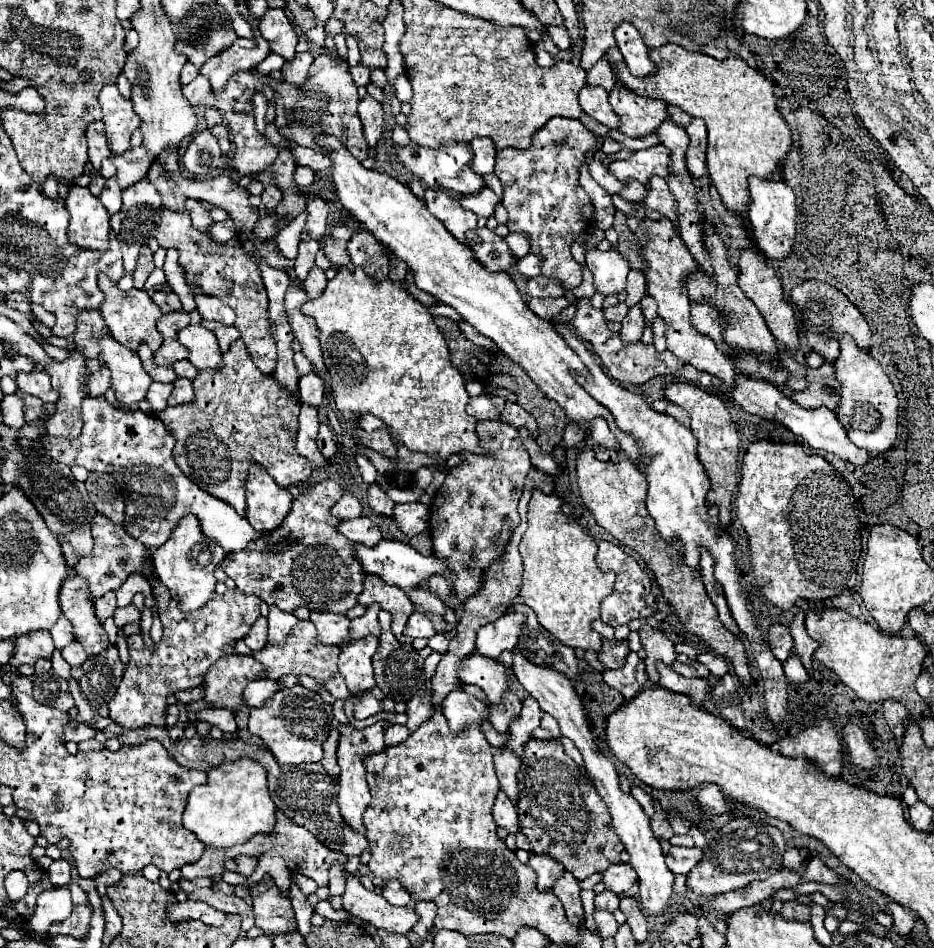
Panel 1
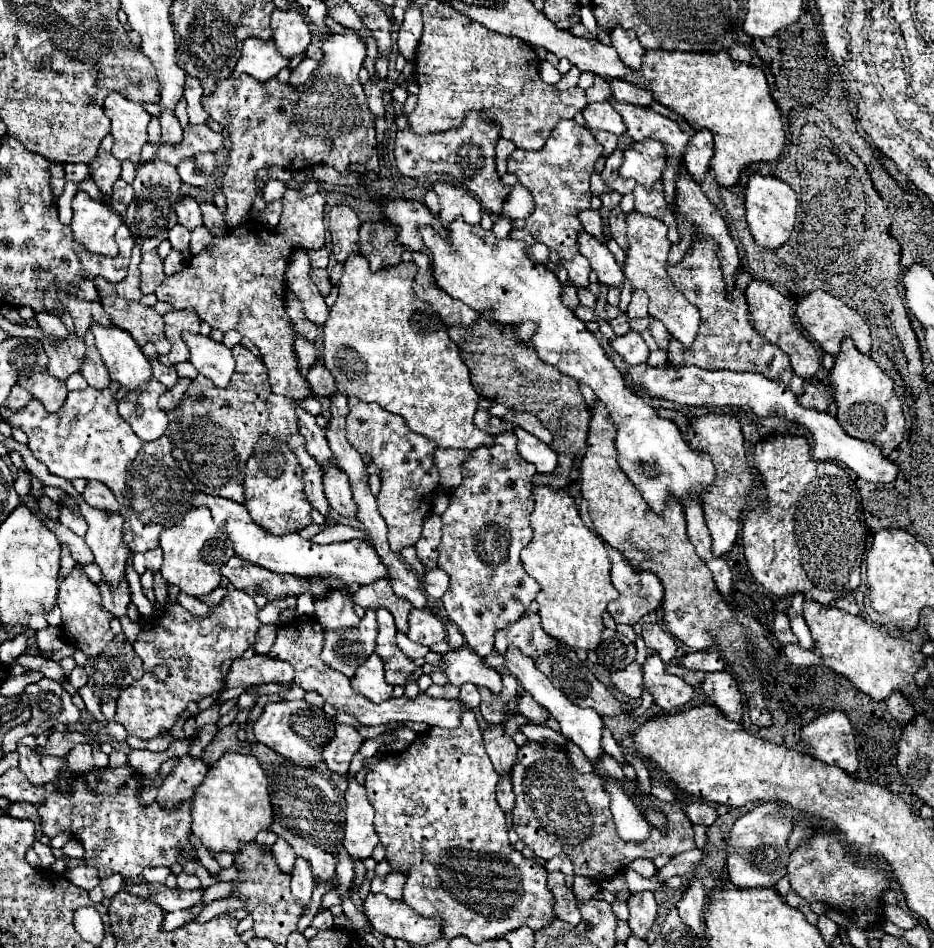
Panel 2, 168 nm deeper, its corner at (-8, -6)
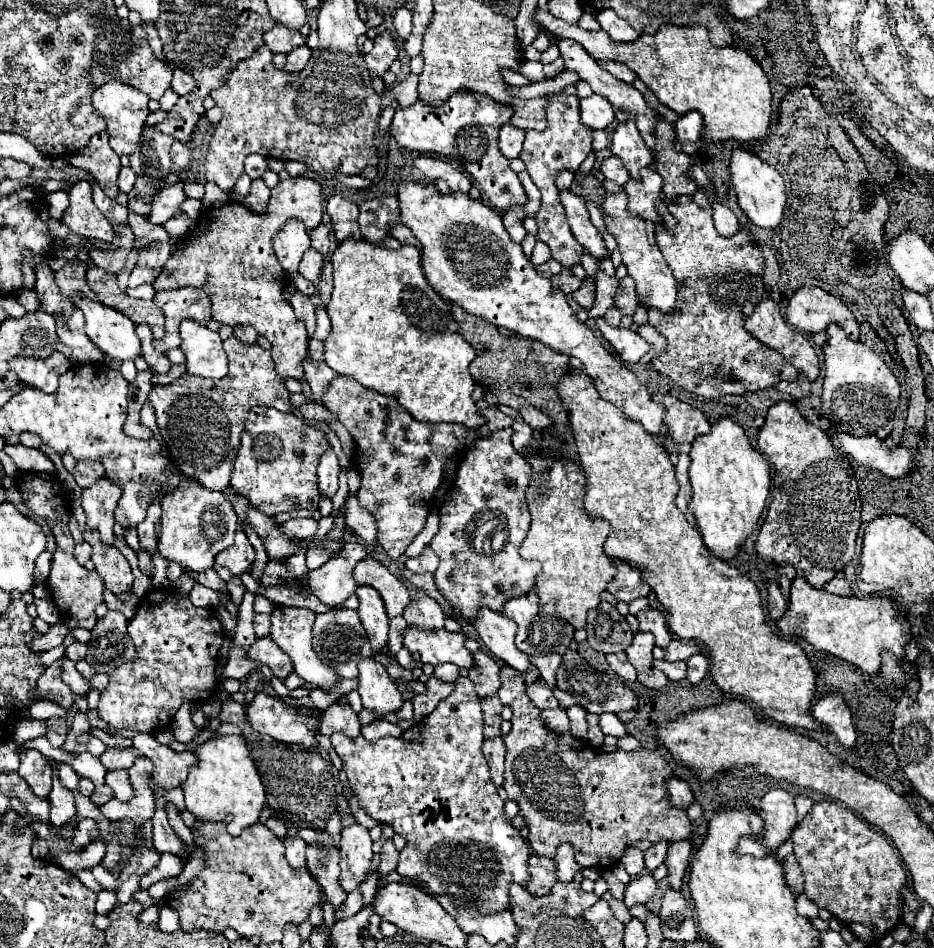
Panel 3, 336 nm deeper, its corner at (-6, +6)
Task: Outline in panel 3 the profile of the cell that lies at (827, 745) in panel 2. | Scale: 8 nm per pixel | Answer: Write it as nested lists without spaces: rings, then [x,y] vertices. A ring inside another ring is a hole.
[[[826,694],[812,706],[812,716],[818,724],[826,726],[830,734],[836,736],[838,744],[844,750],[854,748],[856,744],[856,730],[852,726],[852,714],[842,698],[842,694]]]

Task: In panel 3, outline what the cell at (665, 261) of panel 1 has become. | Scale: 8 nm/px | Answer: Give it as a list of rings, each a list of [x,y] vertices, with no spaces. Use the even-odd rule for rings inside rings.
[[[624,190],[618,192],[618,194],[608,194],[606,196],[606,200],[602,204],[606,228],[618,242],[618,248],[622,252],[622,262],[624,262],[628,274],[636,282],[638,296],[642,296],[650,308],[656,308],[656,310],[666,312],[666,314],[672,314],[676,310],[678,284],[676,284],[668,264],[664,262],[660,248],[656,246],[656,224],[650,222],[650,220],[642,220],[638,216],[632,216],[628,212],[626,204],[628,204],[628,196],[626,196]]]

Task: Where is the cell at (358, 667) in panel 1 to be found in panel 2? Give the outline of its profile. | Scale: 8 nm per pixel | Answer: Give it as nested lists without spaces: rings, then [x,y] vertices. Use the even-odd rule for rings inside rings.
[[[372,654],[366,664],[362,664],[352,680],[352,688],[366,696],[370,702],[384,702],[384,700],[390,700],[392,698],[392,690],[394,686],[390,686],[386,680],[384,680],[384,664],[382,660]]]

